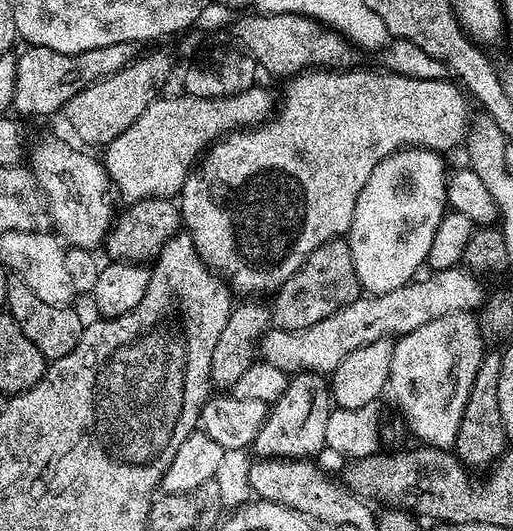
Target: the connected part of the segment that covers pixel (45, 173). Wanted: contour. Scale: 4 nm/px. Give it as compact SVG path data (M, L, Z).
M54 136L38 140L34 149L29 149L28 168L49 207L53 231L71 248L94 250L97 249L97 244L99 247L105 241L106 229L116 215L116 208L110 205L112 181L99 161L97 164L88 153L81 152L86 150L78 148L73 148Z

